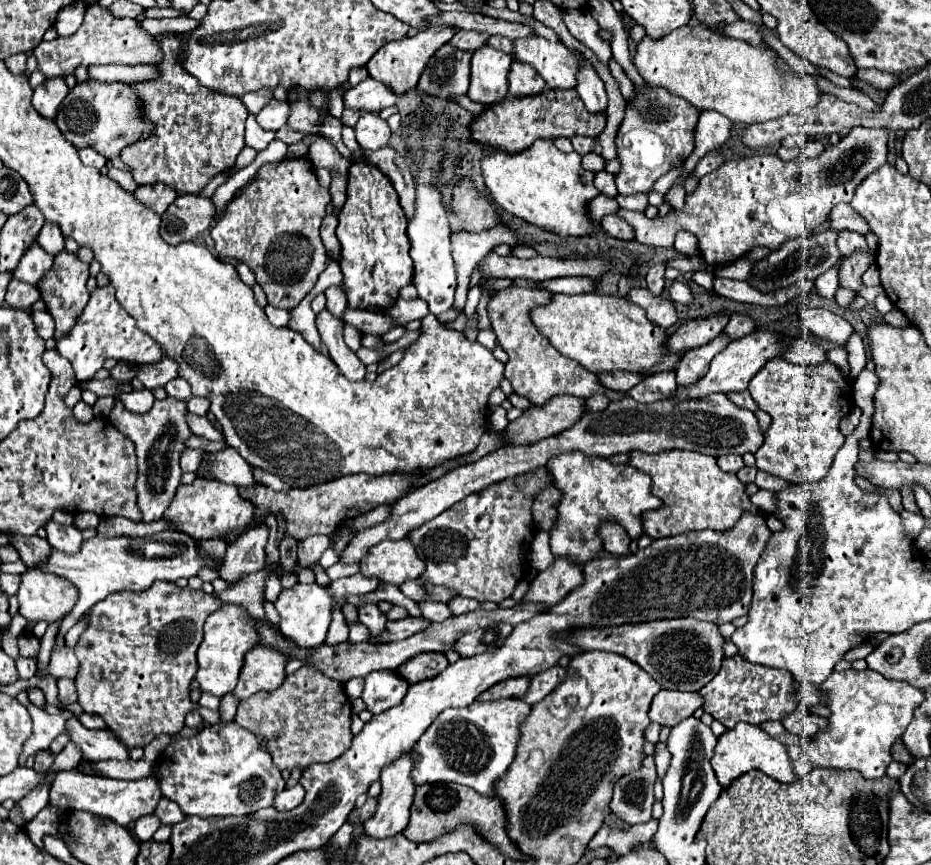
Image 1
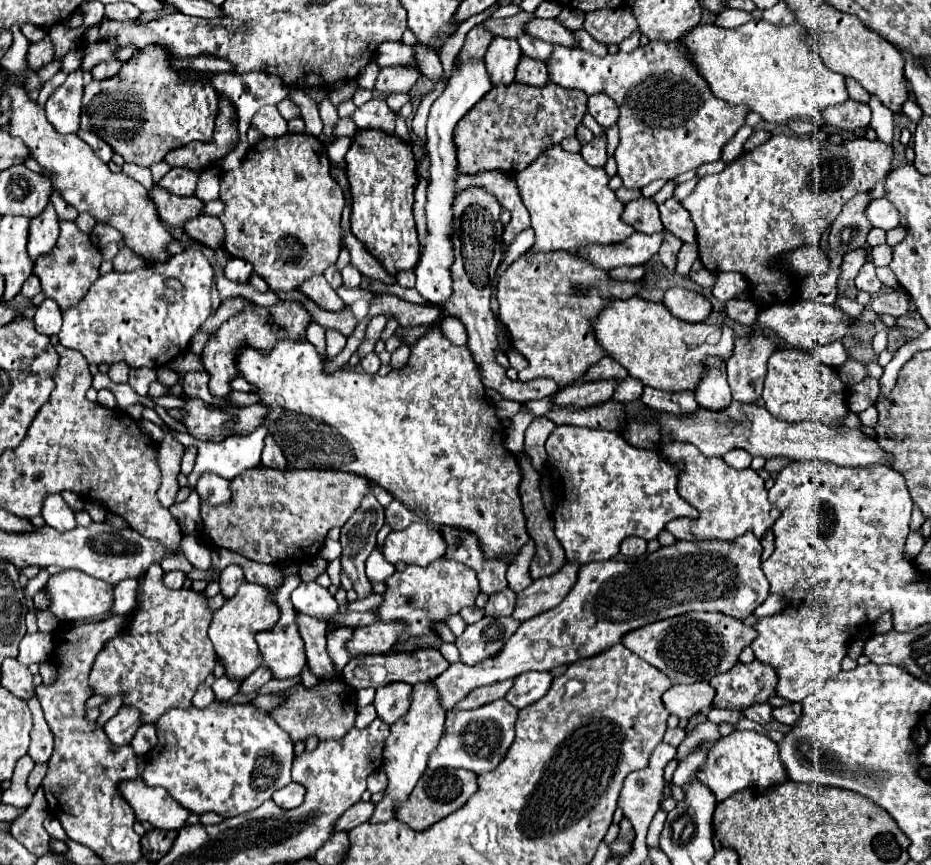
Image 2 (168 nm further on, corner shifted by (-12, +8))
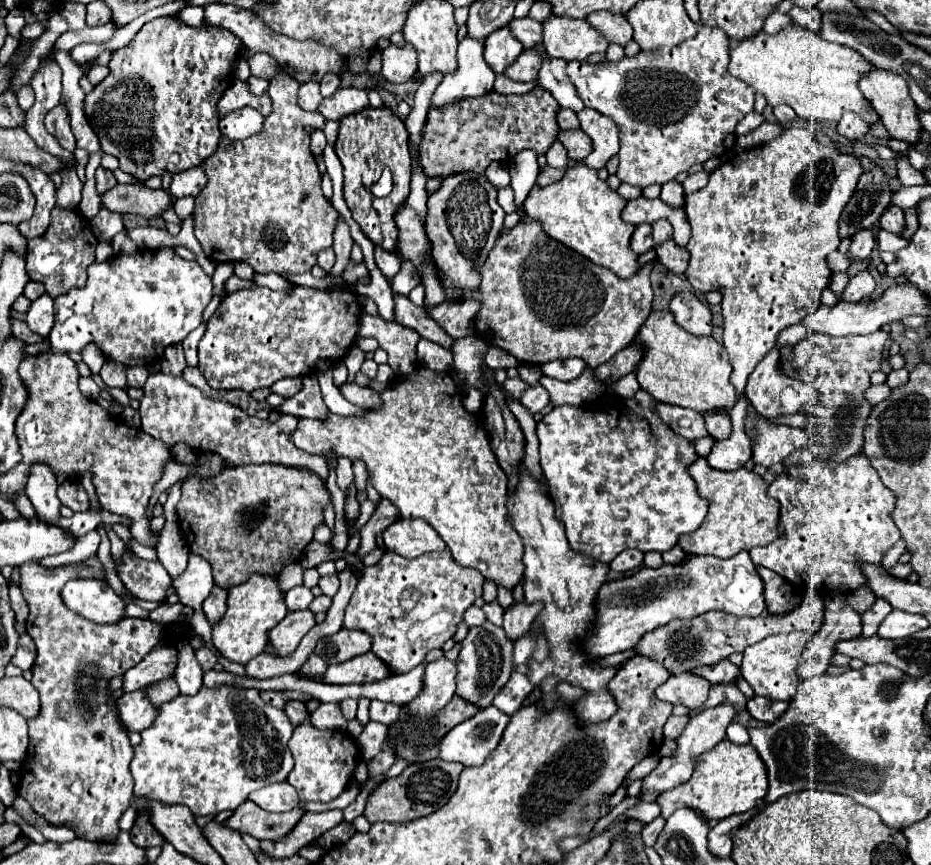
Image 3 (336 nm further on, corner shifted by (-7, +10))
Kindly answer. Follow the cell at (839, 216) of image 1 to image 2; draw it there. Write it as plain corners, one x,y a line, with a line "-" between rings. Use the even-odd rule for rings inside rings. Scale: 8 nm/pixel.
888,198
872,200
866,210
866,216
874,228
882,228
882,230
892,230
900,224
900,214

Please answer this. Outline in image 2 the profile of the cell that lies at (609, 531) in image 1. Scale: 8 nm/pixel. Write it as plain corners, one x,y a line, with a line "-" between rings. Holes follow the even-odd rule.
626,538
620,544
620,554
624,556
642,556
646,552
646,542
642,538

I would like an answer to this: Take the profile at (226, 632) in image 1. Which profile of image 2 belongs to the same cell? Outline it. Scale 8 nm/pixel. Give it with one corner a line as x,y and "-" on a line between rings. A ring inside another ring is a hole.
244,582
236,592
236,596
214,612
208,636
230,678
248,678
248,674
252,674
262,664
262,654
258,650
254,636
262,630
270,630
272,626
276,626
278,618
280,610
278,604
270,598
270,592
264,586
250,582

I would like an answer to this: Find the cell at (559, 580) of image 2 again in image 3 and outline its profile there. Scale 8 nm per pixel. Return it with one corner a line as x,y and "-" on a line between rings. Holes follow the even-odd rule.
525,600
513,602
503,614
503,630
511,640
517,640
529,630
529,626
533,624
533,620
539,616
541,610
543,610
543,604
537,604
537,602
535,604
527,604

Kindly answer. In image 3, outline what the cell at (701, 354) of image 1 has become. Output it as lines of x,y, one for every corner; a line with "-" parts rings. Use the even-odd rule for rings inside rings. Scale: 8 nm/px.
707,412
703,416
705,416
705,426
715,440
723,440
731,434
731,418
727,416
727,412
719,412
719,414

